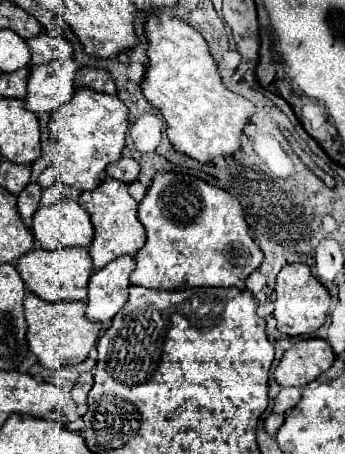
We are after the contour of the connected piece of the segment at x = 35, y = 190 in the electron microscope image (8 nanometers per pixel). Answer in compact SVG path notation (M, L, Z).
M27 184L23 192L17 196L17 208L23 218L31 218L35 210L39 208L39 198L41 198L41 186L39 184Z

